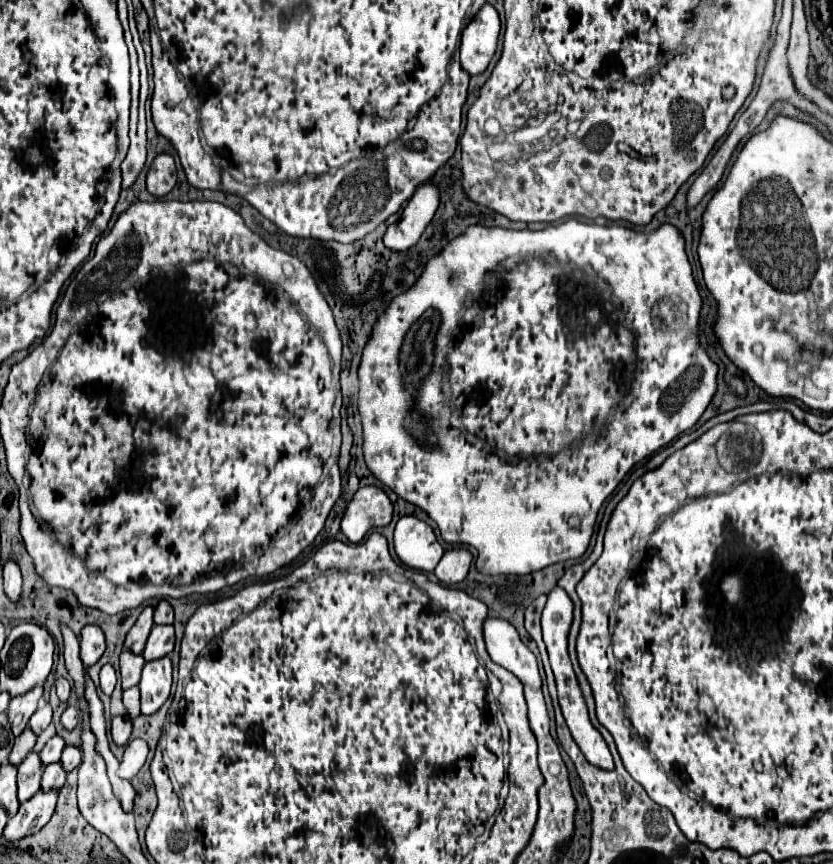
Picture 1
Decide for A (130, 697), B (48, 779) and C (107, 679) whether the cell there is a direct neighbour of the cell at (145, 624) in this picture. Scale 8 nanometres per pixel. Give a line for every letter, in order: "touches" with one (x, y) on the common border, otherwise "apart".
A: apart
B: apart
C: apart

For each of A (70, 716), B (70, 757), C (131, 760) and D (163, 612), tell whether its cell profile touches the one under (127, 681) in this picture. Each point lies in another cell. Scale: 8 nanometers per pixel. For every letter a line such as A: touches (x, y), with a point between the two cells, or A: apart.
A: apart
B: apart
C: apart
D: apart

